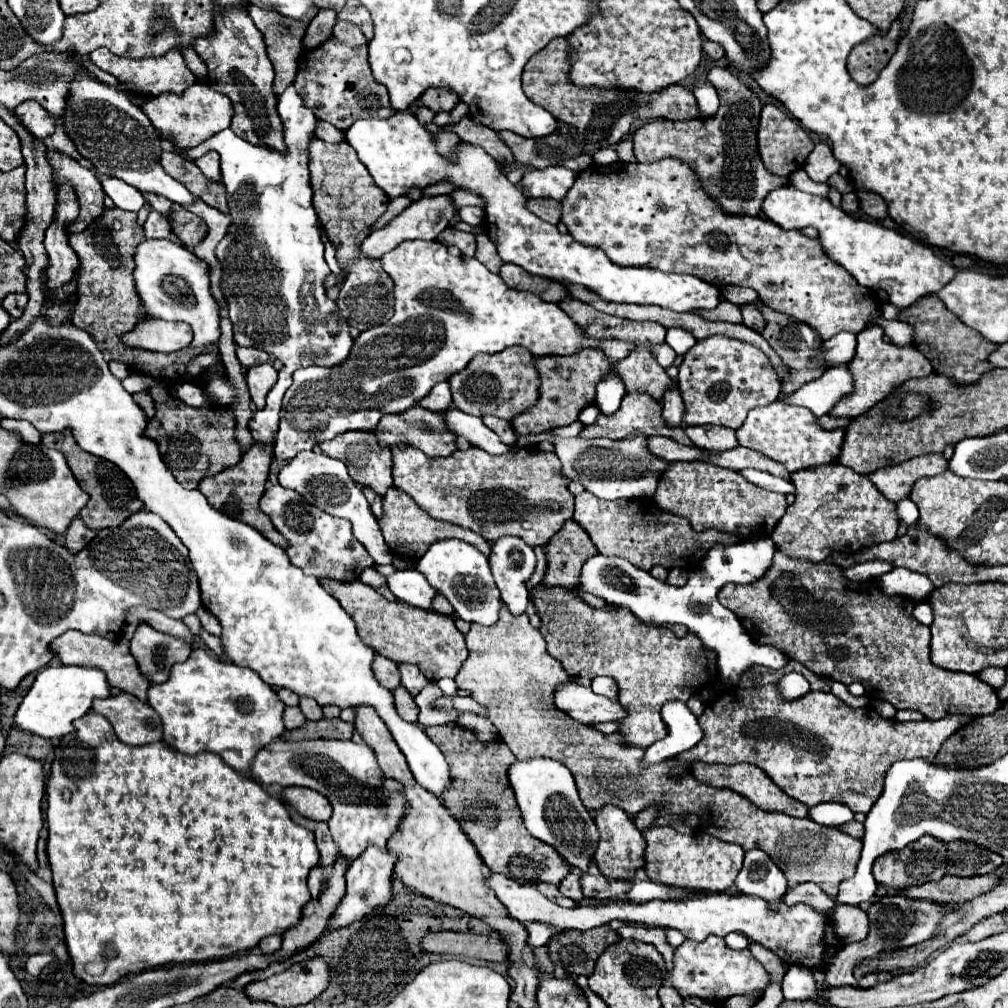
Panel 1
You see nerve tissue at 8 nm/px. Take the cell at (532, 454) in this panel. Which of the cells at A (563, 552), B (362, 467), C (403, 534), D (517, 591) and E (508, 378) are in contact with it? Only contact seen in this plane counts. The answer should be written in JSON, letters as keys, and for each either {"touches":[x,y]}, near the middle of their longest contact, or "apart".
{"A":{"touches":[553,535]},"B":{"touches":[392,467]},"C":{"touches":[441,519]},"D":{"touches":[515,537]},"E":"apart"}

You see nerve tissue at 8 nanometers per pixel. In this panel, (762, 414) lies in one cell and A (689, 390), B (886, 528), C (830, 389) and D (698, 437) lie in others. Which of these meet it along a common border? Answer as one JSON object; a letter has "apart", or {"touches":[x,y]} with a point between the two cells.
{"A":{"touches":[752,409]},"B":{"touches":[813,467]},"C":{"touches":[799,405]},"D":{"touches":[736,437]}}

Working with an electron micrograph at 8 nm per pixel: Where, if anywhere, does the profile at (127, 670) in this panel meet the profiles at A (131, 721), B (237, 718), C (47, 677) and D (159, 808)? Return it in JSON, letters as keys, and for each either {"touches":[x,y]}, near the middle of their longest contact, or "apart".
{"A":{"touches":[135,696]},"B":{"touches":[147,693]},"C":{"touches":[91,667]},"D":"apart"}

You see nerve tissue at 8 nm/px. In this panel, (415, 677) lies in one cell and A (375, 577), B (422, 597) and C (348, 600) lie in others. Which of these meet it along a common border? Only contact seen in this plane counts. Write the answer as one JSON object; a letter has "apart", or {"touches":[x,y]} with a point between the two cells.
{"A":"apart","B":"apart","C":{"touches":[417,667]}}

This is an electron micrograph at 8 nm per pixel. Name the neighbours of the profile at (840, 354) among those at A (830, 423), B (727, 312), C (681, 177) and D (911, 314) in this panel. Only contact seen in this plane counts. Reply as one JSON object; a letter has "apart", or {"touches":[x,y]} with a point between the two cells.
{"A":"apart","B":"apart","C":{"touches":[839,332]},"D":"apart"}

